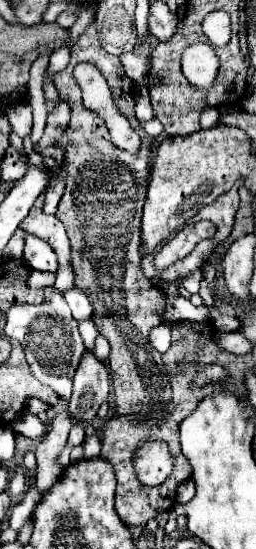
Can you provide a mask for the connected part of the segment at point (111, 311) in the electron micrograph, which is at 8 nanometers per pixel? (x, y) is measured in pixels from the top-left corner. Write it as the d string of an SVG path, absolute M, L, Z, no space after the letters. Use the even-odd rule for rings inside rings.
M92 25L78 37L76 45L72 47L70 63L66 65L66 69L56 73L56 77L54 77L54 85L60 93L60 97L72 109L70 125L58 141L58 145L64 149L64 163L66 163L66 169L68 169L68 179L66 179L66 191L60 199L56 215L62 219L66 231L68 231L68 239L70 239L70 245L72 245L72 267L74 267L74 275L76 275L76 285L88 295L88 299L94 307L96 327L108 339L108 343L112 347L112 351L110 351L110 373L112 373L112 385L114 385L116 415L144 417L144 419L150 419L150 425L160 427L166 421L166 413L168 413L166 403L172 401L172 389L170 389L170 383L168 383L168 377L166 377L162 357L150 345L148 333L150 333L152 327L164 323L162 313L166 309L166 295L162 290L154 287L150 281L146 281L144 275L142 275L142 269L140 269L140 261L142 261L142 253L140 253L140 245L142 245L142 237L140 237L142 235L142 205L146 201L146 187L148 187L148 177L150 177L150 169L152 169L152 163L150 163L152 161L152 139L148 135L142 135L142 149L136 155L124 153L122 149L114 147L108 141L108 129L100 131L104 127L104 119L98 113L84 107L80 87L72 79L72 69L78 63L96 65L108 81L108 87L112 91L112 99L114 99L114 105L118 107L118 111L126 119L134 119L134 97L130 95L130 91L122 89L124 73L120 69L118 57L112 57L112 55L102 51L100 41L96 41L96 29Z

